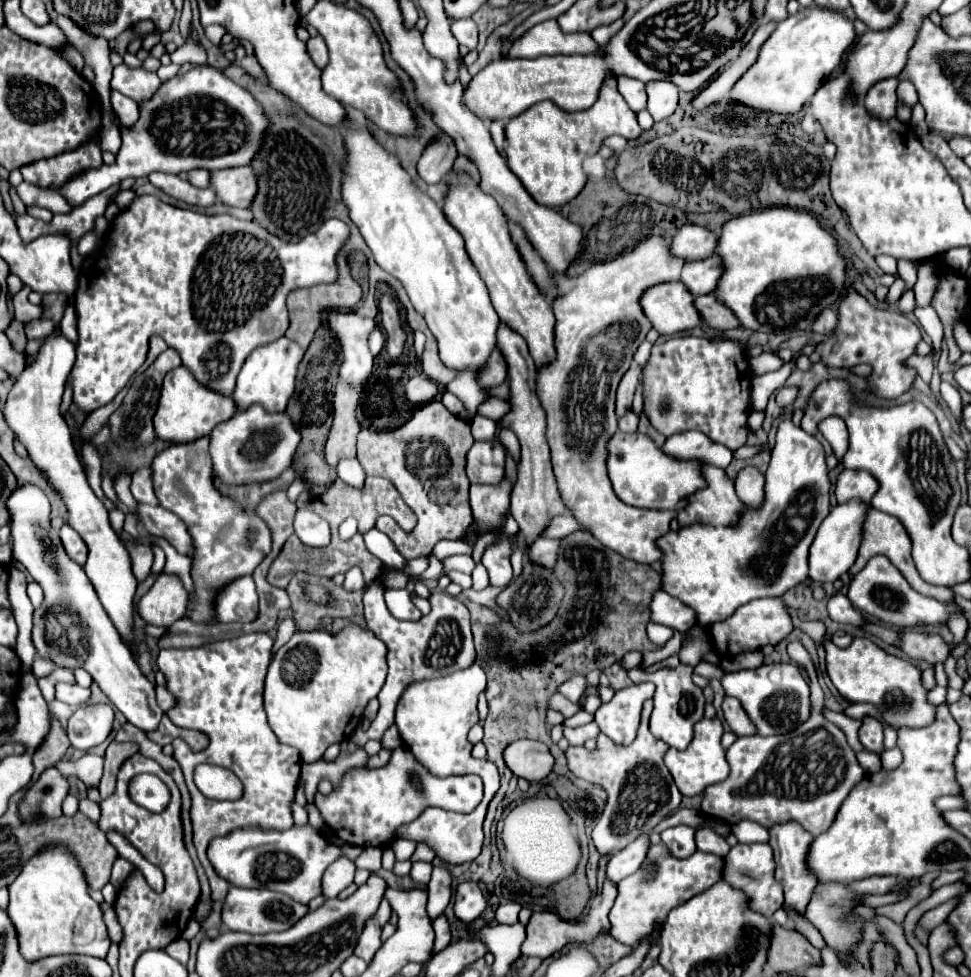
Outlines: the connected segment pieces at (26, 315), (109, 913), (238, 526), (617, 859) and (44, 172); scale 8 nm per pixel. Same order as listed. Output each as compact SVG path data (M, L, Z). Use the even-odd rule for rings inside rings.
M24 285L23 288L13 298L14 319L23 324L41 318L42 309L33 305L28 300L31 289Z
M102 901L102 903L100 903L100 909L102 909L102 915L104 915L104 923L106 923L106 927L108 927L110 939L116 941L116 943L120 943L120 939L122 939L122 929L120 929L120 923L118 923L118 919L116 919L116 913L114 913L112 905L108 905L108 903Z
M208 437L186 445L170 445L152 461L152 483L160 505L176 513L192 537L191 576L194 593L188 597L186 619L194 623L216 623L216 597L228 581L252 575L256 565L270 551L270 531L266 523L252 513L242 511L234 501L224 497L212 483L212 461L208 455Z
M640 835L626 849L610 855L608 865L606 865L606 879L610 879L614 885L618 885L624 877L628 877L640 869L646 853L648 853L648 835Z
M93 138L74 151L66 151L52 159L40 159L40 161L22 165L20 173L24 181L30 181L40 187L50 187L50 185L60 185L68 181L68 177L74 177L84 169L100 167L100 165L102 165L100 143Z

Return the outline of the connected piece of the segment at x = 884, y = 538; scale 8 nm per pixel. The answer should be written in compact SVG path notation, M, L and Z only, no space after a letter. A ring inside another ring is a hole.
M868 509L866 513L866 519L864 519L864 525L862 525L862 543L860 543L860 551L858 551L858 559L852 567L852 573L858 573L872 555L886 555L898 569L900 573L908 579L908 583L920 591L922 595L928 595L928 597L936 597L940 601L954 601L952 597L952 591L948 587L938 587L938 585L930 585L926 583L918 573L916 573L916 567L912 565L912 555L910 555L910 541L908 541L908 533L906 529L900 525L900 521L888 513L882 513L882 511L876 511L876 509Z

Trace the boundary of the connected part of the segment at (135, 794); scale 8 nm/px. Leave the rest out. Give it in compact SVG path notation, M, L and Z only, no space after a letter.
M138 775L130 781L130 797L148 811L160 813L170 801L170 791L156 775Z

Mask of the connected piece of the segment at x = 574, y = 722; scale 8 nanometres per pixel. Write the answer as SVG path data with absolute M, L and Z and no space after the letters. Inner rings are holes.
M580 709L574 716L564 721L564 725L567 727L578 727L583 724L587 724L593 721L594 716L587 713L584 709Z

